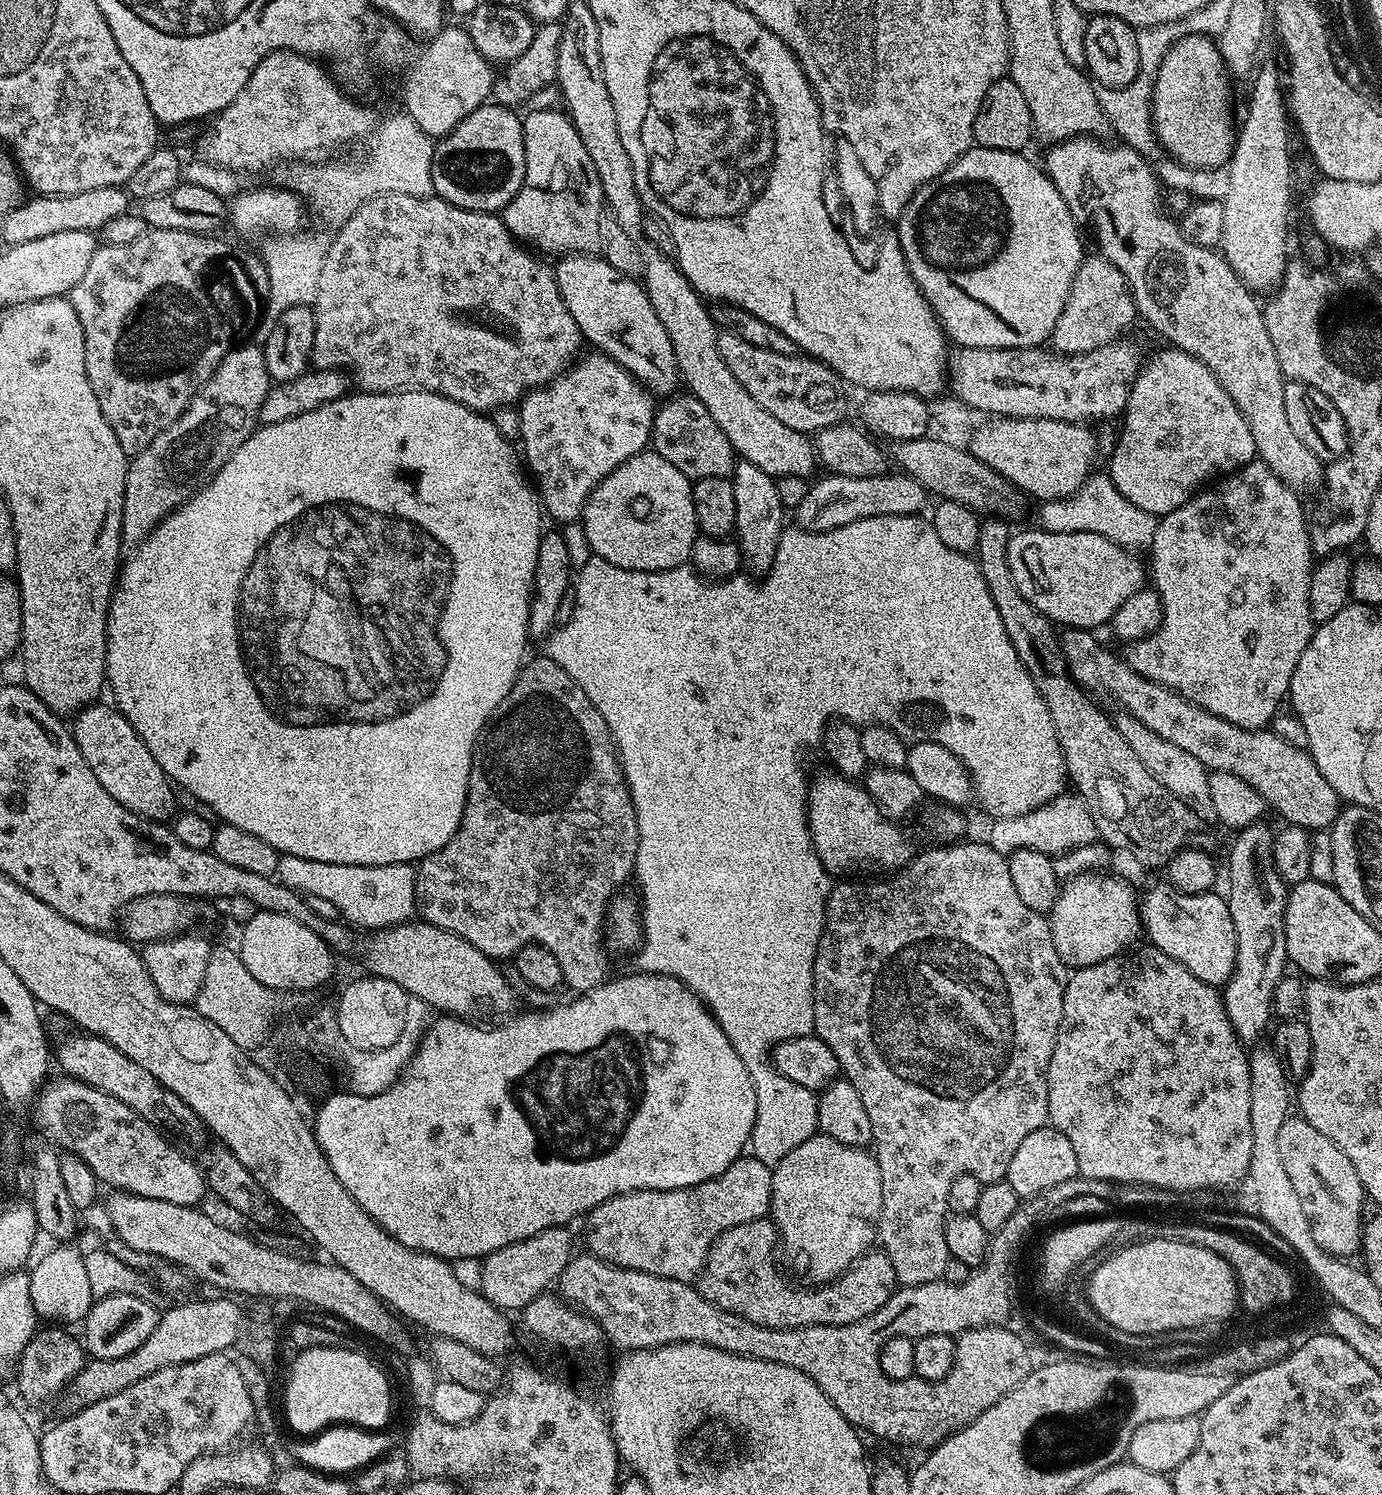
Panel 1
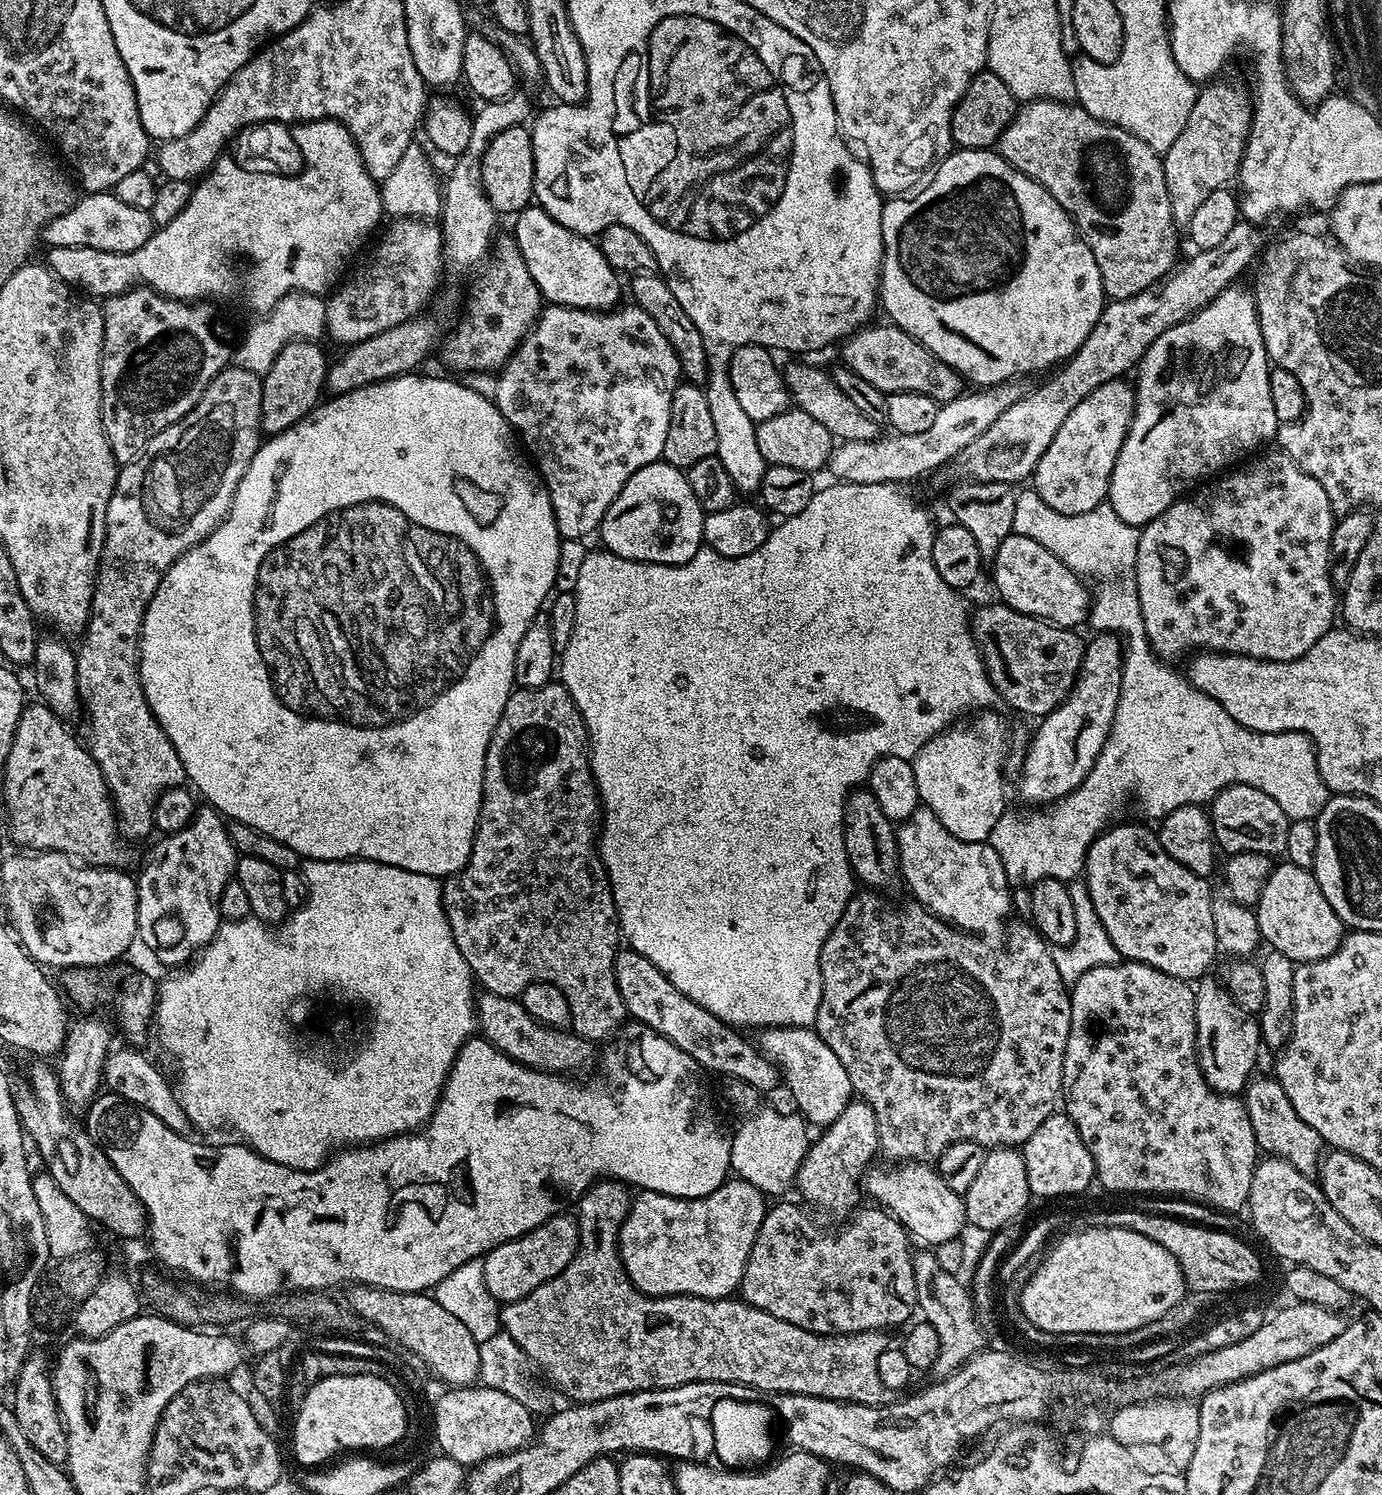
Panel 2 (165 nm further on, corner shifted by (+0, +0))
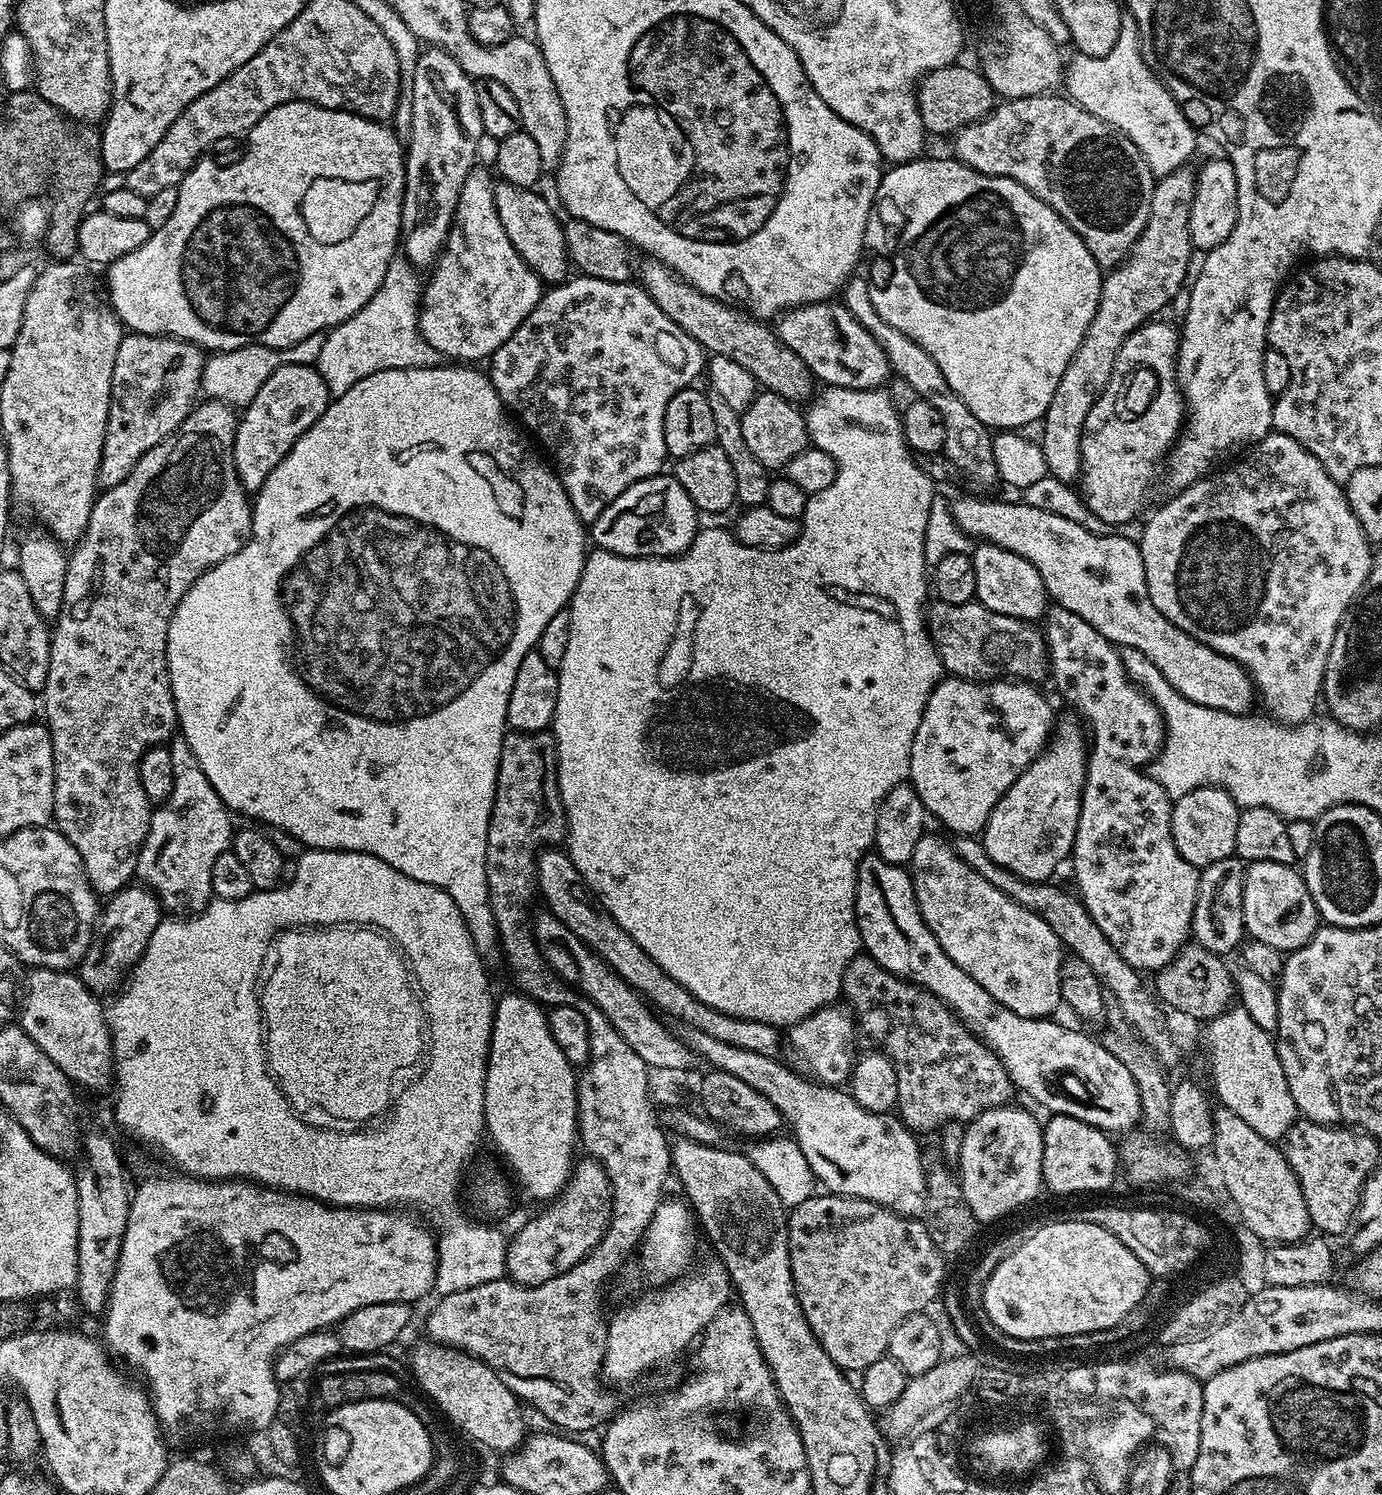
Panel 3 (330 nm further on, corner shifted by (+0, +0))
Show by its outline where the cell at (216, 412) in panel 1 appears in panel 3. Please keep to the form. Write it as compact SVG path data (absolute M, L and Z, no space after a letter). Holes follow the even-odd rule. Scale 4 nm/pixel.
M208 398L203 402L205 404L197 403L193 407L187 418L176 427L173 435L158 442L158 446L146 450L146 454L138 458L138 466L134 466L134 470L130 470L130 474L126 474L126 478L122 478L118 486L105 488L97 495L94 506L90 510L90 522L86 526L84 537L71 549L66 570L66 586L62 594L62 606L50 632L52 637L50 674L46 674L46 686L42 690L42 720L48 729L54 750L54 810L52 811L54 824L74 846L74 850L78 850L84 863L84 873L88 875L92 889L104 898L120 891L136 876L138 854L148 836L148 827L154 808L148 803L146 790L142 790L140 781L142 754L146 754L149 748L167 745L178 732L174 694L170 690L166 662L166 634L170 626L170 618L178 602L182 602L186 590L190 590L195 580L218 562L238 554L238 550L242 550L242 546L252 535L250 496L245 492L238 478L238 470L234 466L237 409L215 398Z

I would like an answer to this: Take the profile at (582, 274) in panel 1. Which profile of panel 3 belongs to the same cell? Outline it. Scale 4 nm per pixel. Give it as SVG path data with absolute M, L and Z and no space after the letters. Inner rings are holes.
M497 183L498 218L502 218L502 230L506 230L506 238L510 238L514 250L518 250L520 257L538 273L541 281L555 286L570 276L570 261L564 245L564 225L561 217L552 213L551 206L538 193L531 188Z

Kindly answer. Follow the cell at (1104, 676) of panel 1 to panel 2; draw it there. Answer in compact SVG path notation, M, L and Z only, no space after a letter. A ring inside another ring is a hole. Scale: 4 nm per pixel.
M1003 602L995 603L977 612L975 609L970 627L997 697L1024 716L1048 716L1067 698L1076 683L1082 640L1071 628L1059 628L1047 620L1015 612Z

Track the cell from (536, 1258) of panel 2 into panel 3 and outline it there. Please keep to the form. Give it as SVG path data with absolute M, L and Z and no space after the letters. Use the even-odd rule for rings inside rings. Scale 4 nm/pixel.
M585 1155L584 1160L575 1161L572 1176L563 1192L551 1201L533 1220L528 1220L508 1240L508 1253L506 1254L506 1276L516 1284L525 1284L527 1288L538 1286L542 1282L550 1282L558 1274L566 1274L582 1258L586 1258L598 1246L603 1238L604 1231L608 1229L608 1221L612 1219L612 1187L610 1178L604 1167L593 1157Z

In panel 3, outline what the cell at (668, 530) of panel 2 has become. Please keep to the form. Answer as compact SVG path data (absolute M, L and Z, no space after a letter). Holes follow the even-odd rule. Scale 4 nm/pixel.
M661 474L651 476L645 480L634 482L602 514L595 522L595 527L600 528L599 547L607 552L617 552L620 556L678 556L686 551L696 537L698 531L698 509L682 490L675 475Z

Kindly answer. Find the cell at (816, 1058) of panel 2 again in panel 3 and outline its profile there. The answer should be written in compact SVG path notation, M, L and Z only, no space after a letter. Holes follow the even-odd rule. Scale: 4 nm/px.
M549 846L537 855L536 886L538 896L544 899L543 907L551 912L554 918L558 918L562 926L569 928L587 948L591 948L597 956L601 956L635 992L641 994L661 1013L666 1012L674 1019L689 1024L687 1026L689 1029L710 1034L710 1038L718 1038L718 1042L726 1042L730 1046L742 1046L746 1050L754 1050L758 1054L767 1056L777 1055L776 1047L780 1044L780 1038L782 1042L782 1036L781 1033L780 1036L776 1033L779 1031L773 1025L734 1018L722 1014L720 1010L707 1008L705 1004L691 996L681 984L674 982L666 974L666 970L662 970L662 966L654 963L650 954L646 954L642 946L638 946L638 942L634 942L634 938L630 938L630 934L626 934L626 930L622 930L622 926L614 922L610 913L601 910L589 899L588 886L584 883L582 874L578 874L567 851Z

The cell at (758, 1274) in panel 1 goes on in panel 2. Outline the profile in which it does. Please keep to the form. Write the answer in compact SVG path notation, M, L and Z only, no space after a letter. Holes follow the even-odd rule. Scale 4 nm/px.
M784 1198L773 1204L776 1205L765 1211L742 1274L738 1292L745 1303L820 1336L881 1331L896 1328L899 1324L907 1325L913 1319L912 1312L917 1311L913 1241L908 1229L891 1212L879 1206L861 1207L847 1217L849 1220L837 1232L831 1232L818 1221L811 1220L799 1203L791 1204L788 1198Z

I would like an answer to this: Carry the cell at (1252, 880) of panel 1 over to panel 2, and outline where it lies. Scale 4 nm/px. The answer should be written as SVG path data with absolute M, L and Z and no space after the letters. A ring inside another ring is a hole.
M1204 978L1195 985L1194 991L1196 997L1194 998L1194 1022L1196 1023L1196 1057L1200 1063L1200 1069L1204 1071L1204 1077L1206 1082L1215 1092L1223 1092L1227 1096L1234 1096L1245 1091L1246 1085L1249 1083L1252 1071L1256 1068L1256 1059L1259 1058L1260 1052L1262 1053L1262 1045L1260 1043L1260 1025L1258 1023L1257 1017L1251 1012L1247 1012L1246 1009L1243 1009L1238 1002L1232 1000L1231 994L1226 989L1223 983L1218 982L1215 984L1214 981L1208 980L1209 978Z

